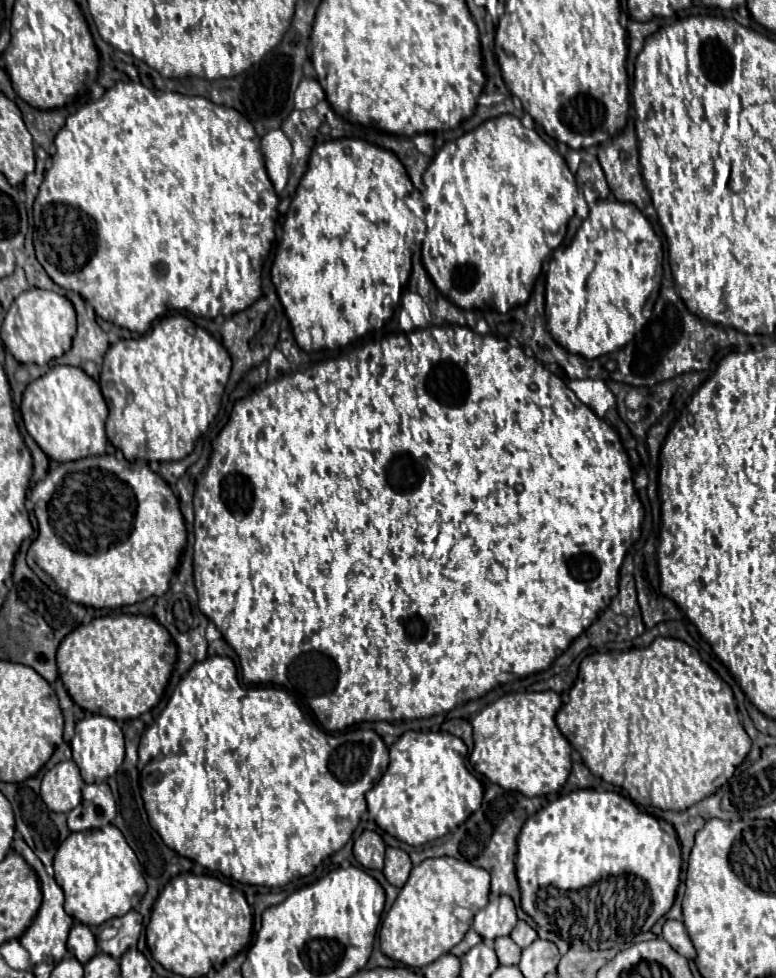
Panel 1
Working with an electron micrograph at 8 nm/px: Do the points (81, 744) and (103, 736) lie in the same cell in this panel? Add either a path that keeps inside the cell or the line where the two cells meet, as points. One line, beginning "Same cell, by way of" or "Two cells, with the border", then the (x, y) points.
Same cell, by way of (91, 738)

